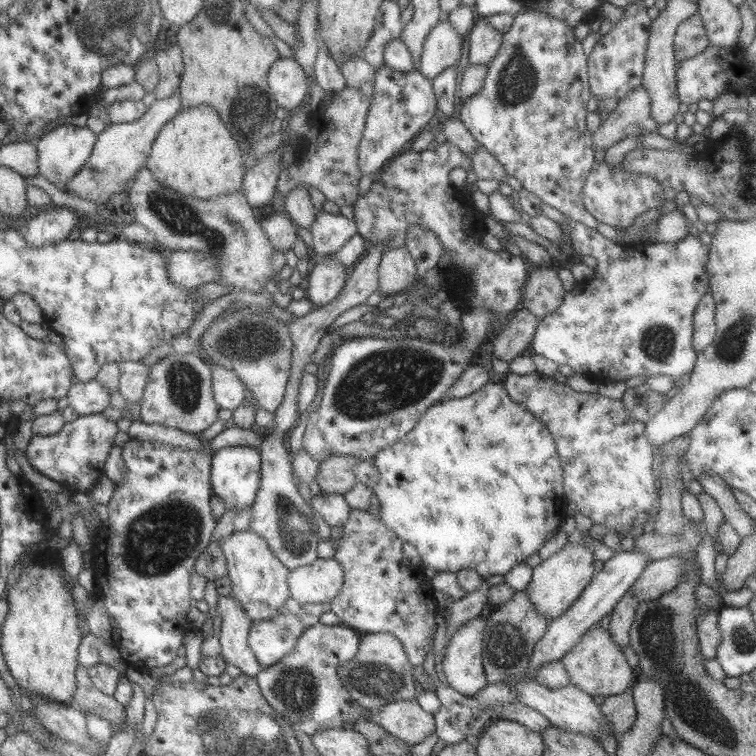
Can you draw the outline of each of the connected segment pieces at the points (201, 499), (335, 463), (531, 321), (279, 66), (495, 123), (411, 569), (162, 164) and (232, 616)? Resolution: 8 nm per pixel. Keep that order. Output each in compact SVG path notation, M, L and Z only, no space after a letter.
M124 437L121 442L123 446L123 460L126 464L126 475L122 479L122 485L116 487L114 497L108 503L109 517L105 521L101 530L96 535L96 543L92 548L93 560L92 569L95 575L96 595L104 599L108 616L114 628L114 645L119 650L119 654L128 666L137 670L150 671L154 668L164 668L172 664L178 657L178 648L184 644L184 634L192 628L191 622L187 617L189 607L194 604L191 595L191 578L194 574L196 559L204 552L204 549L214 541L213 534L216 528L217 519L212 514L210 500L212 498L211 484L211 464L214 450L210 441L201 442L203 444L200 451L188 451L163 444L162 442L146 442L138 439Z
M335 455L320 463L315 481L322 493L346 495L358 483L354 466L360 460L354 456Z
M523 308L493 340L493 354L511 363L516 356L530 353L532 339L540 319Z
M292 57L274 62L269 68L267 82L274 100L288 111L302 103L310 89L304 69Z
M522 12L515 16L510 30L503 33L500 50L489 64L482 89L463 102L459 119L479 144L504 165L510 176L518 178L526 190L562 212L568 219L580 222L617 242L623 230L594 219L582 200L586 179L596 160L593 133L586 129L588 100L592 97L587 62L583 43L576 39L574 29L566 26L566 22L542 12Z
M352 509L342 537L334 544L335 560L344 570L344 580L338 596L331 601L331 611L344 624L360 633L390 633L402 642L408 660L413 666L422 666L424 659L431 651L428 645L429 636L438 628L435 590L430 588L428 572L414 566L404 555L403 540L390 530L386 523L368 510Z
M206 104L184 108L162 127L145 167L164 186L202 200L241 190L245 175L238 141L225 127L216 109Z
M219 595L217 612L222 618L221 656L226 662L237 666L241 674L255 678L263 666L257 661L254 651L248 644L253 620L247 616L242 603L234 595Z

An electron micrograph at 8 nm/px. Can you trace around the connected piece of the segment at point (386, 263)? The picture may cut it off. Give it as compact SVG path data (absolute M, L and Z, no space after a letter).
M405 246L383 252L378 274L379 292L383 297L404 293L418 281L417 266Z

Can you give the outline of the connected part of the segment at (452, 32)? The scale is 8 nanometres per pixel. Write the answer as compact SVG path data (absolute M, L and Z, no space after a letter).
M442 22L434 27L424 41L419 72L430 80L437 78L444 70L456 68L462 56L464 35L450 22Z

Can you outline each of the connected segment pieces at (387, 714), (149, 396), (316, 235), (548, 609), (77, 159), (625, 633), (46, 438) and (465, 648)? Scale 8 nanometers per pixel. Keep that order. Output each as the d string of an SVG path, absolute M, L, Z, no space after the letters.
M417 700L389 703L377 710L376 722L388 733L406 744L424 742L435 732L434 715L420 707Z
M170 352L151 367L147 385L140 400L141 422L178 428L188 434L198 434L208 429L219 419L219 404L215 401L212 382L212 367L196 352L178 355Z
M321 210L312 224L311 233L313 250L319 257L326 257L342 248L357 233L356 223L341 214L330 214Z
M582 539L578 545L564 545L557 554L545 561L542 560L542 564L533 568L533 577L526 590L532 606L550 621L564 614L593 580L593 566L593 552L586 547Z
M60 125L37 142L39 174L56 186L65 185L90 158L97 134L87 126Z
M626 593L620 602L613 608L611 614L609 630L615 643L621 648L626 648L630 644L630 629L632 628L635 614L640 604L637 598Z
M102 413L79 416L54 434L34 435L26 449L30 465L44 476L56 481L67 491L89 495L96 482L104 476L104 466L117 436L121 435L117 422Z
M486 618L470 619L452 633L443 660L447 683L464 696L480 694L488 682L483 669L482 651Z

